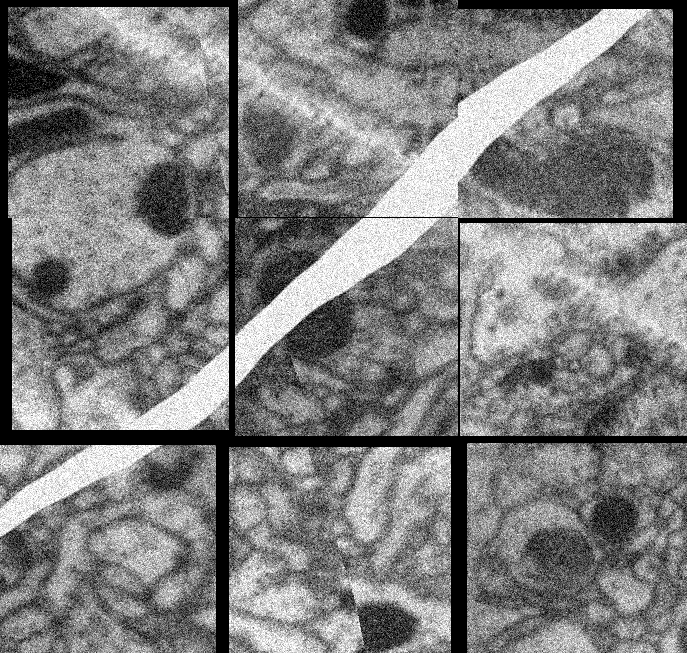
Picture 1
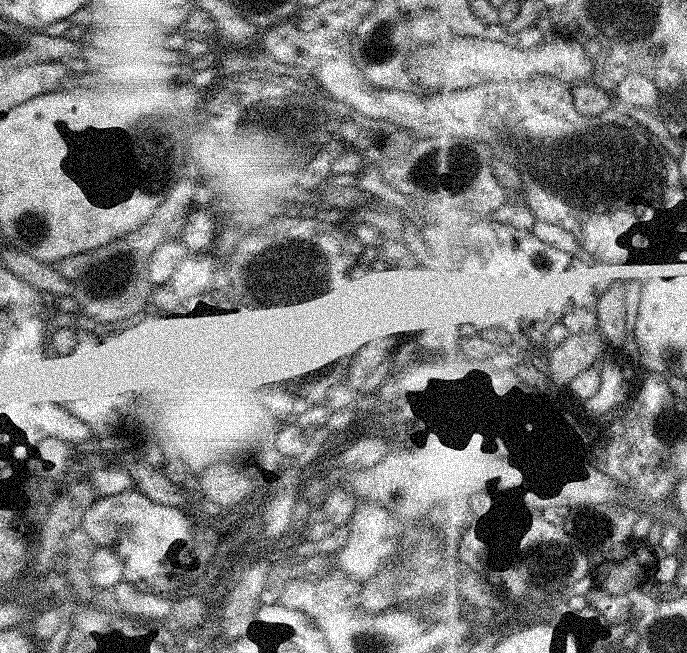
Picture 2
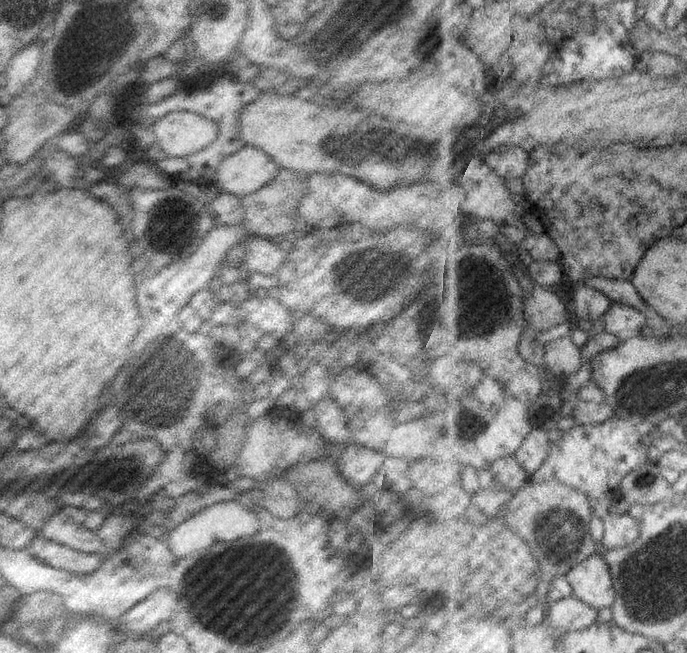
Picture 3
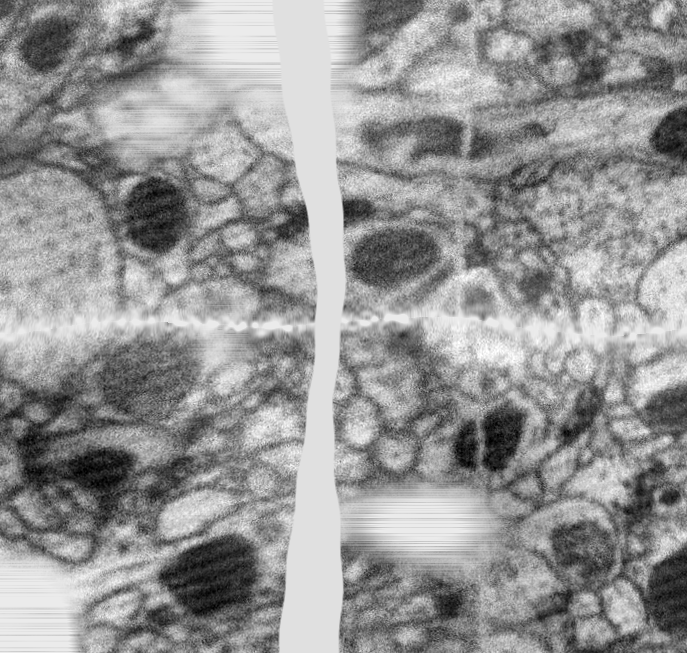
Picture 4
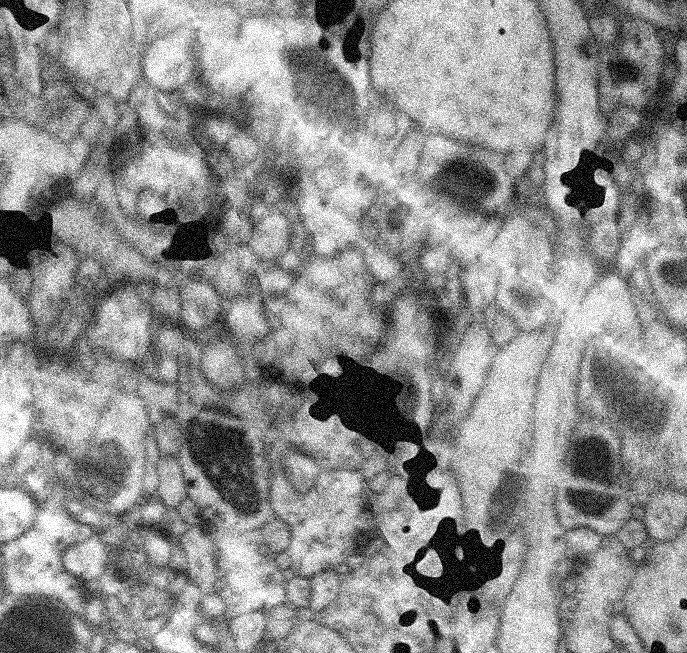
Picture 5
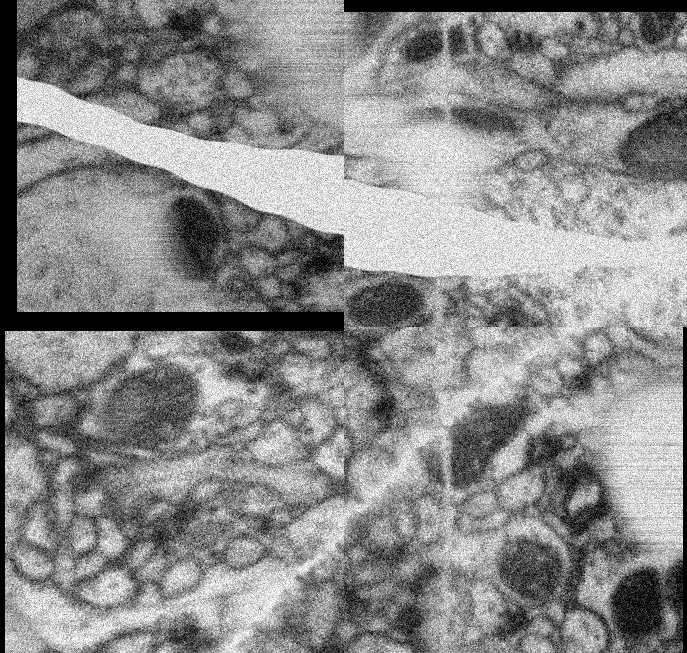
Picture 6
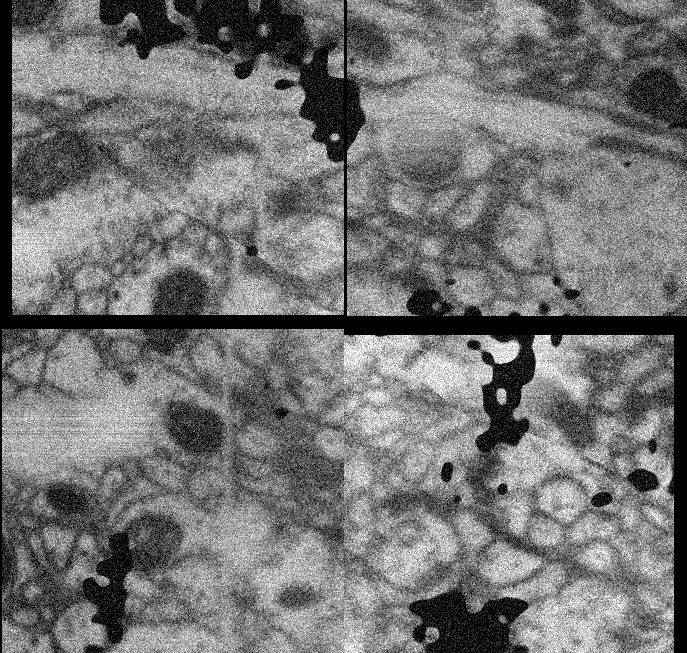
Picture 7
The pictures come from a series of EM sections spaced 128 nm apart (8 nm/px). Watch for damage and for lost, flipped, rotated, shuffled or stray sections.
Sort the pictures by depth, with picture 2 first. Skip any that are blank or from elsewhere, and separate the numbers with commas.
2, 1, 7, 5, 6, 4, 3

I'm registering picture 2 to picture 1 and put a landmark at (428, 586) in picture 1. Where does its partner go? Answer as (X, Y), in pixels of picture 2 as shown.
(424, 597)

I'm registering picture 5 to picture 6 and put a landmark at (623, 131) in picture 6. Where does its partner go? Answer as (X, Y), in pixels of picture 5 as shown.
(475, 643)

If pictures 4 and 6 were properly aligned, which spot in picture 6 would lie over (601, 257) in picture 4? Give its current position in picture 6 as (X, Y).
(582, 294)

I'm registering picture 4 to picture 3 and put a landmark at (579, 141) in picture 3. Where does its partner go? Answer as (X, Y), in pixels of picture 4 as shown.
(601, 156)

